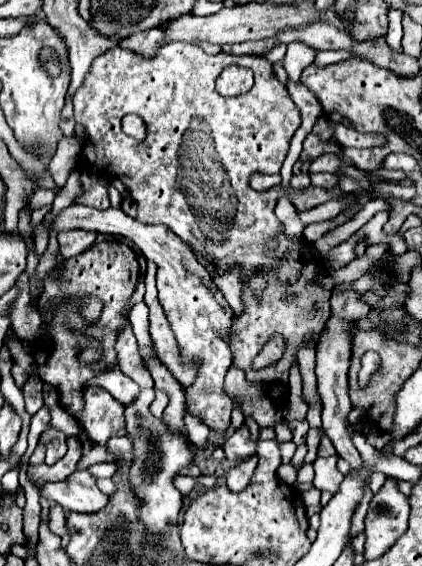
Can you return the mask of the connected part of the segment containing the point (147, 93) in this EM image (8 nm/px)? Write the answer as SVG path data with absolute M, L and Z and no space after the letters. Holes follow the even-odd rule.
M172 42L156 50L154 56L142 56L132 50L124 48L110 48L104 54L100 54L92 66L90 74L86 74L82 88L72 96L74 102L74 118L78 124L84 124L86 128L86 148L84 158L90 164L92 172L106 172L108 166L112 166L114 176L122 180L122 184L130 190L130 198L136 204L136 220L138 222L150 222L150 224L166 224L182 242L186 242L196 254L204 256L206 262L210 262L218 274L224 274L228 270L240 268L244 274L244 288L242 288L242 314L234 314L232 318L232 334L230 334L230 350L232 350L232 366L244 370L246 378L250 382L258 382L268 398L272 398L274 406L280 406L288 400L290 384L288 374L290 366L298 362L296 354L298 348L302 348L308 340L314 344L320 342L320 334L326 326L326 320L330 318L330 290L322 288L318 284L318 260L316 254L310 250L310 246L304 240L290 240L286 238L282 224L278 222L274 208L280 196L288 196L288 200L296 206L298 212L310 210L322 202L328 200L344 200L344 210L356 206L354 198L348 196L342 190L318 190L316 186L308 186L304 190L294 190L292 186L274 186L266 192L250 190L248 180L254 172L266 172L276 174L276 170L282 168L282 162L288 154L290 140L294 132L300 128L300 110L290 100L286 86L278 82L272 74L272 62L260 56L228 56L224 52L216 56L208 56L198 46L188 46L184 42ZM230 66L250 66L254 72L254 86L248 94L224 98L216 92L216 78L218 74ZM128 112L136 112L142 116L148 124L148 136L144 142L136 142L134 138L126 136L120 128L122 116ZM268 240L276 240L274 248L268 248ZM258 272L268 272L270 282L262 290L262 294L254 294L250 288L250 278L254 278ZM272 334L284 334L288 338L286 354L280 362L274 366L268 366L264 370L252 372L250 364L254 356L262 350L262 346L268 342ZM276 384L284 384L284 390L280 390Z

